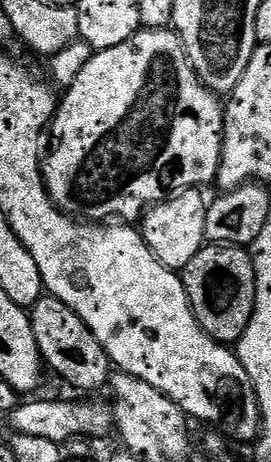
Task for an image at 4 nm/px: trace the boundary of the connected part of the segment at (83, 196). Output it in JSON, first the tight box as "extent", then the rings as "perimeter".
{"extent":[42,29,225,221],"perimeter":[[[141,29],[136,32],[134,37],[130,37],[130,41],[122,41],[122,45],[114,45],[114,49],[93,53],[90,61],[86,61],[86,65],[82,65],[82,73],[78,73],[78,77],[74,77],[74,81],[63,94],[56,108],[56,115],[50,124],[52,148],[49,151],[47,148],[46,154],[43,156],[42,170],[44,172],[44,188],[48,190],[52,204],[59,207],[64,214],[79,217],[84,221],[136,221],[155,203],[166,201],[174,195],[180,195],[183,191],[207,188],[207,183],[215,184],[224,144],[225,104],[222,102],[221,96],[200,80],[198,73],[192,68],[192,62],[188,60],[186,49],[175,30],[149,31]]]}

